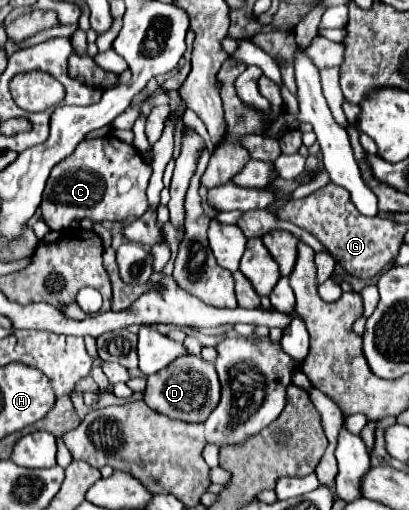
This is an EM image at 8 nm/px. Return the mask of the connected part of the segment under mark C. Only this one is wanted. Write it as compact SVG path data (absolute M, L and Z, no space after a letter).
M114 136L84 140L76 150L56 164L42 196L42 218L50 230L66 230L72 220L88 218L92 222L126 222L140 218L148 210L146 188L152 176L150 164L132 146Z

